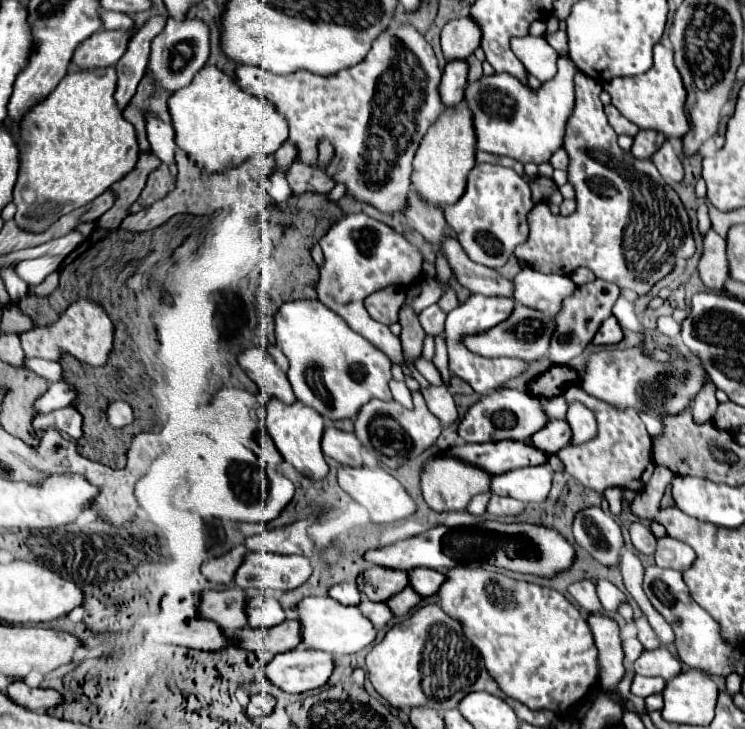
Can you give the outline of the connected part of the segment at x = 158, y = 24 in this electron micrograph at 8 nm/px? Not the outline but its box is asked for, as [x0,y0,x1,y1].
[115,16,165,108]

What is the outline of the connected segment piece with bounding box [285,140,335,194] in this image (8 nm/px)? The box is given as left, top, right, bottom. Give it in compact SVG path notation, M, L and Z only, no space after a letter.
M321 140L317 150L319 150L317 166L309 166L301 160L293 160L293 164L287 168L285 178L293 194L305 194L305 192L327 194L333 190L335 182L333 178L329 178L329 174L325 174L325 166L329 166L329 160L333 160L333 146L331 142Z

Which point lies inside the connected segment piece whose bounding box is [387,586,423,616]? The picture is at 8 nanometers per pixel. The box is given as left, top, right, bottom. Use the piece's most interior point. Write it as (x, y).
(401, 604)

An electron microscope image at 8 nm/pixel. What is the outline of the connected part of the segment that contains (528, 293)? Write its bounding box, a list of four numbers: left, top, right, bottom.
[513,266,577,316]

